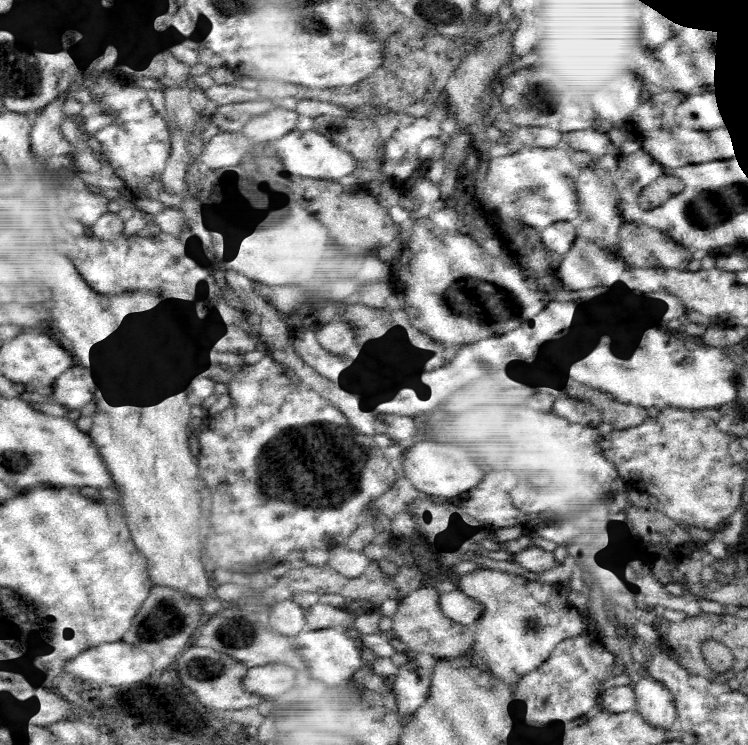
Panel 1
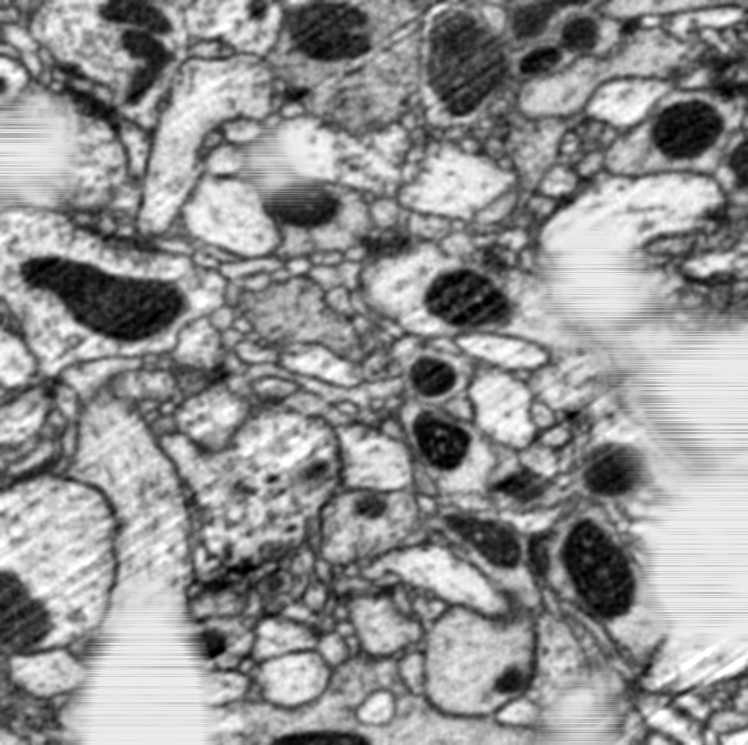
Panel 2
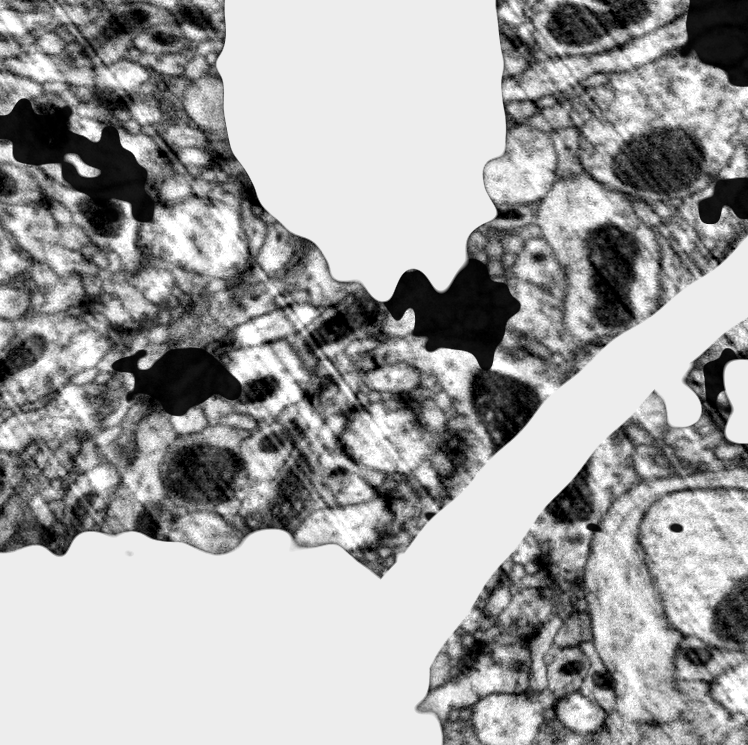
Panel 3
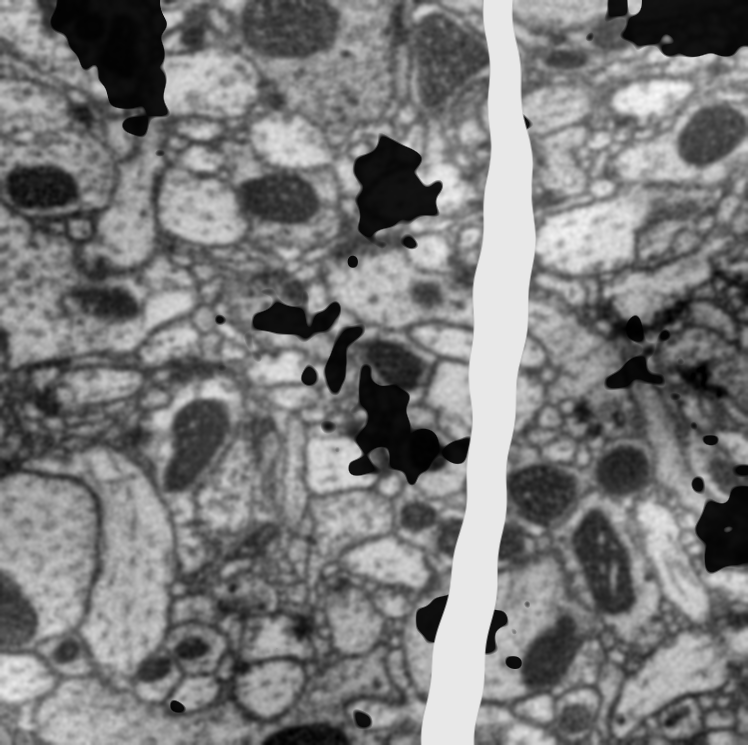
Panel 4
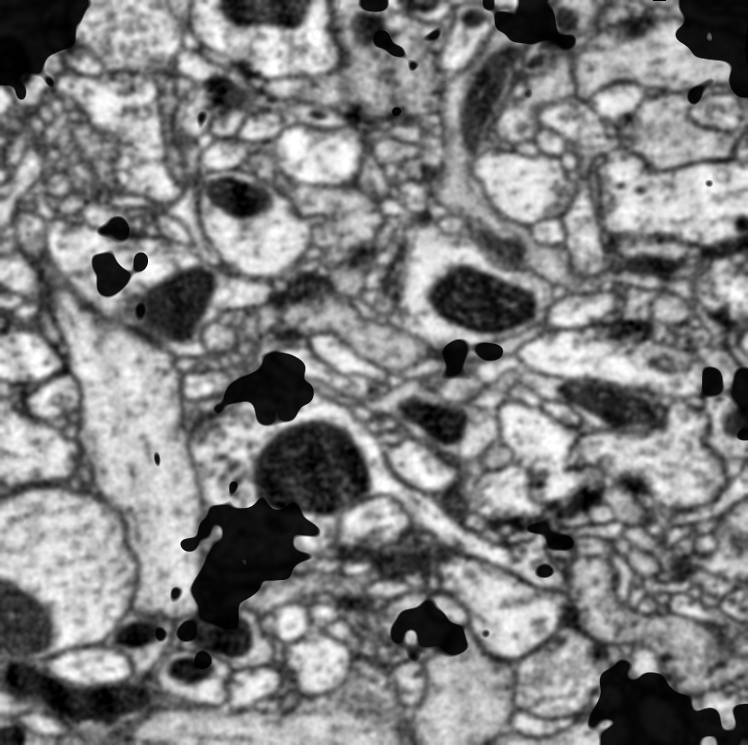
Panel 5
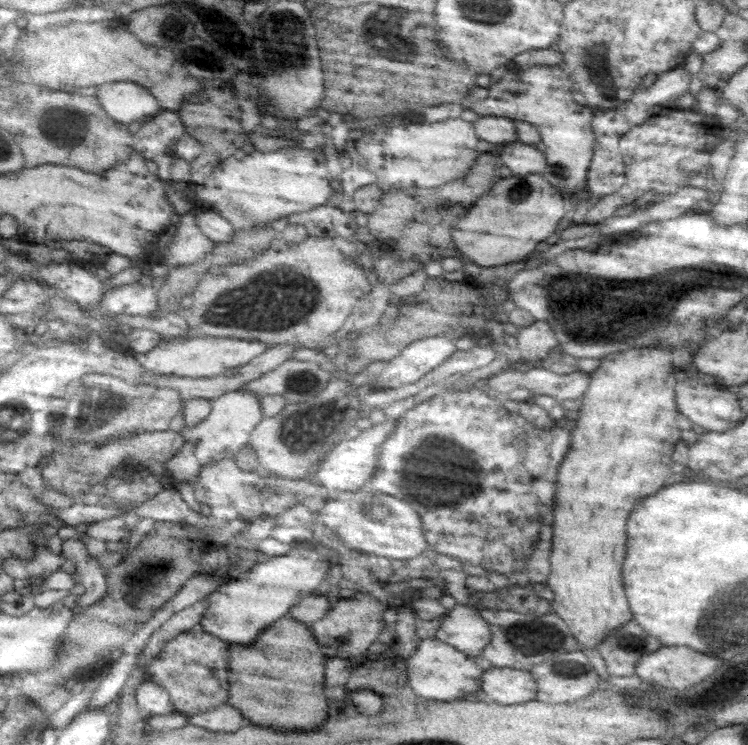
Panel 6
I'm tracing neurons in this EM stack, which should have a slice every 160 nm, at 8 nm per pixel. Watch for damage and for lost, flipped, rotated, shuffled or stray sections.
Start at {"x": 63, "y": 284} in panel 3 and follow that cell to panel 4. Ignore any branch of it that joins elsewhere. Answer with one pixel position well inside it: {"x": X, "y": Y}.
{"x": 710, "y": 313}

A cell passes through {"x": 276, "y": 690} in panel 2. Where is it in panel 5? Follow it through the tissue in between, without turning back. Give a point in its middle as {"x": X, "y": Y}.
{"x": 320, "y": 663}

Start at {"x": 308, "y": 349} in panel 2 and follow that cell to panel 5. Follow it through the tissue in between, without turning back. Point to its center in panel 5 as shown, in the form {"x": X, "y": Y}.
{"x": 328, "y": 347}

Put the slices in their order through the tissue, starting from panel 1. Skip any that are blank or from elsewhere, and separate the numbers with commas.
1, 5, 6, 2, 4, 3

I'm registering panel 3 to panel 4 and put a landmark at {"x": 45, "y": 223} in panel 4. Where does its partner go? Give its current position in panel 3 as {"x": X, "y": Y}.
{"x": 654, "y": 202}

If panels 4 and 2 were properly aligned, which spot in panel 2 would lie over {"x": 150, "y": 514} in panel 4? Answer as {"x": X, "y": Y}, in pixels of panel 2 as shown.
{"x": 165, "y": 515}

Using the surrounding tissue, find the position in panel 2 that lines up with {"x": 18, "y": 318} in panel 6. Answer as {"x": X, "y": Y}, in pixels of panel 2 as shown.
{"x": 729, "y": 318}

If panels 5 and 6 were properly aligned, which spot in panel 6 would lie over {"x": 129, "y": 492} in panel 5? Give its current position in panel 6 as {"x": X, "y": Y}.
{"x": 618, "y": 492}

